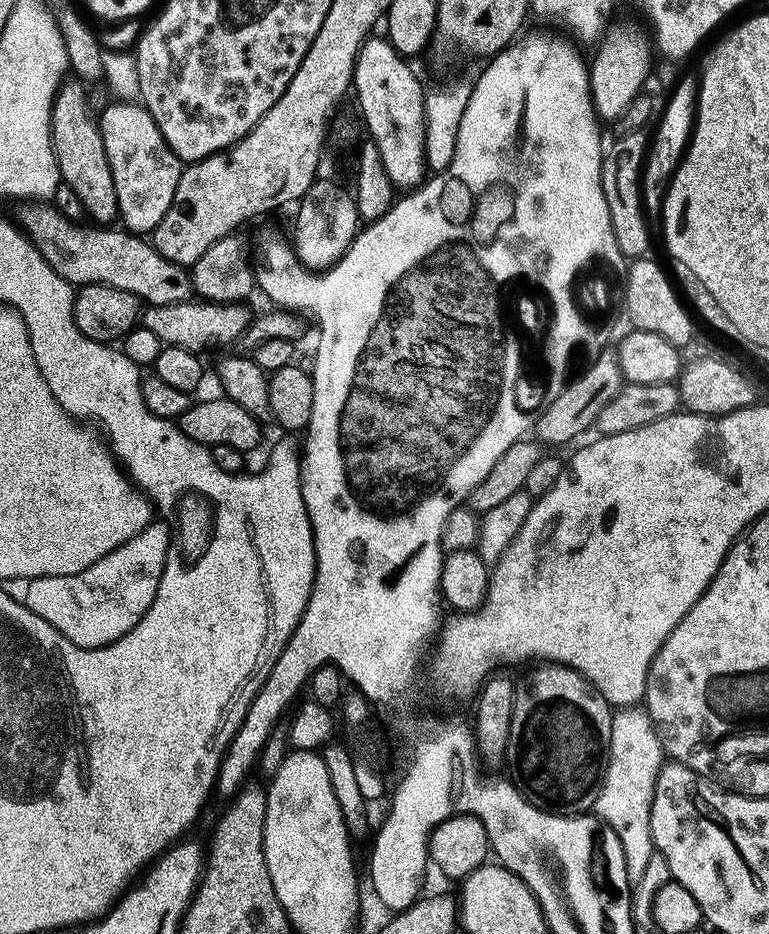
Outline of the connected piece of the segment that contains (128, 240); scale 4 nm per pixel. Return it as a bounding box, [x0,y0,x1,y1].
[17,202,191,306]

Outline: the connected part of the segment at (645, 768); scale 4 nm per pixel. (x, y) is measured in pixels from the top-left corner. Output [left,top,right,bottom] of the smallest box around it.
[595,707,666,882]

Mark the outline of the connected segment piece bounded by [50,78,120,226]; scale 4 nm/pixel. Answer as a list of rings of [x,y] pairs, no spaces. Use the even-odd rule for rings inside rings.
[[[68,78],[61,83],[52,103],[50,134],[56,165],[62,184],[77,195],[83,215],[92,219],[96,226],[112,226],[120,215],[117,191],[107,162],[106,150],[97,117],[87,104],[89,89],[79,79]],[[72,79],[72,80],[71,80]]]

